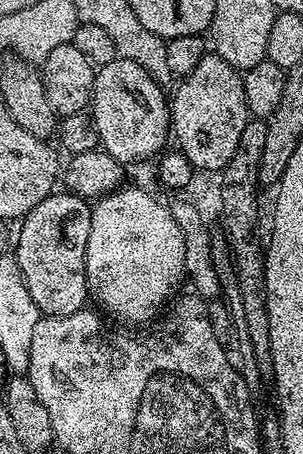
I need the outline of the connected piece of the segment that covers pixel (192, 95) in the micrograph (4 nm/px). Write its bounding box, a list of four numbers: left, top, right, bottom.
[170,51,250,173]

